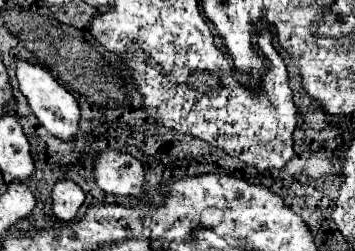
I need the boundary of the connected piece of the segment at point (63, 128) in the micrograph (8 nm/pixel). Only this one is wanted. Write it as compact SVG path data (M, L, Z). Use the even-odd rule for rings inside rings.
M18 60L16 64L18 64L16 78L18 78L18 84L20 84L20 92L28 98L28 104L30 104L34 116L58 140L72 142L76 138L78 130L80 130L80 106L78 106L76 98L64 86L60 86L42 66L30 64L30 62L24 62L24 60Z

